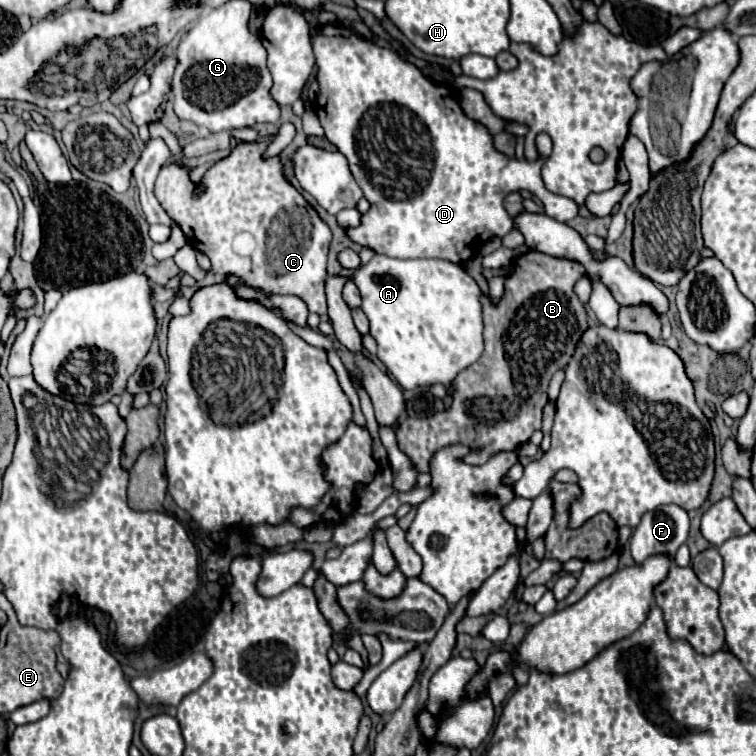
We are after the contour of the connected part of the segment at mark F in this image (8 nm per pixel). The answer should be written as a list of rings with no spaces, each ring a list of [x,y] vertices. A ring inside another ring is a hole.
[[[662,505],[646,513],[630,539],[630,551],[636,565],[652,555],[674,557],[676,549],[686,543],[690,531],[688,513],[678,505]]]

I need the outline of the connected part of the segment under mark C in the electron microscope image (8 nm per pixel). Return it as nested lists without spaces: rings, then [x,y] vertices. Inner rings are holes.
[[[272,135],[234,145],[198,183],[190,179],[188,167],[168,163],[156,177],[154,195],[180,225],[186,241],[212,261],[210,275],[198,281],[196,287],[220,283],[224,275],[234,273],[250,287],[266,293],[298,295],[306,301],[309,312],[326,315],[324,279],[328,277],[326,257],[332,231],[286,179],[280,157],[262,157],[270,143]]]

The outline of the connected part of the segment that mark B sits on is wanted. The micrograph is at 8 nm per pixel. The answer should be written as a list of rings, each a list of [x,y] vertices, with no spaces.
[[[526,251],[514,259],[514,269],[506,277],[506,291],[498,303],[492,303],[486,295],[480,297],[482,315],[484,315],[484,355],[482,359],[460,371],[456,379],[452,379],[452,405],[436,413],[428,419],[408,417],[394,427],[396,443],[400,451],[410,459],[412,467],[418,473],[428,473],[428,461],[432,453],[450,443],[464,443],[474,449],[480,447],[478,453],[468,455],[470,465],[482,465],[496,451],[516,451],[520,443],[526,443],[530,435],[540,429],[542,407],[546,403],[546,389],[556,369],[564,369],[568,359],[574,353],[574,345],[580,335],[588,329],[588,319],[584,305],[574,295],[574,283],[584,277],[586,271],[580,263],[572,263],[570,259],[556,259],[552,255],[544,255],[540,251]]]

